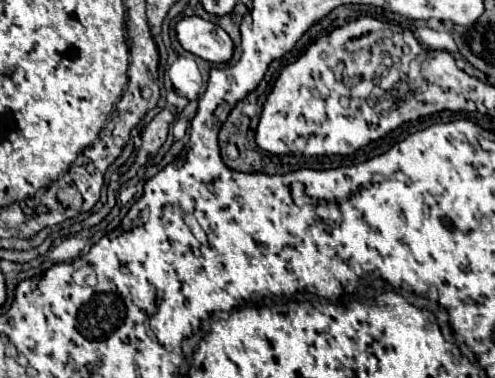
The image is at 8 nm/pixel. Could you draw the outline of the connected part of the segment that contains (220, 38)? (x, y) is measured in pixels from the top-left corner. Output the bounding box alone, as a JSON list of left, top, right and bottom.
[177,16,233,64]

